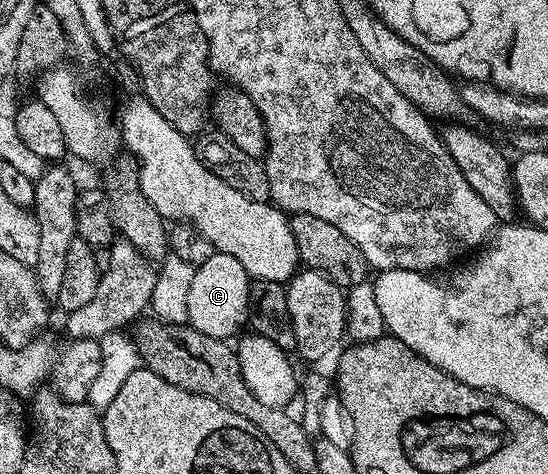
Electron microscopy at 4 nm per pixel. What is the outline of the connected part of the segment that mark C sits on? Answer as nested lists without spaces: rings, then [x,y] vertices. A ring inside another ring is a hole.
[[[215,253],[208,257],[208,261],[197,264],[192,277],[192,289],[188,289],[189,326],[195,327],[201,335],[233,340],[243,330],[241,327],[247,326],[250,318],[251,282],[249,273],[244,265],[240,265],[240,261],[236,261],[236,257]]]

